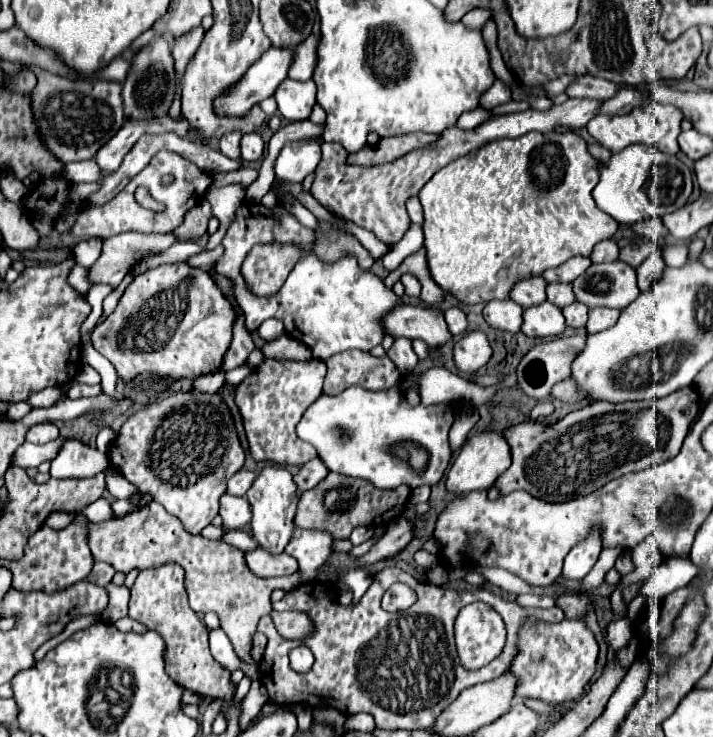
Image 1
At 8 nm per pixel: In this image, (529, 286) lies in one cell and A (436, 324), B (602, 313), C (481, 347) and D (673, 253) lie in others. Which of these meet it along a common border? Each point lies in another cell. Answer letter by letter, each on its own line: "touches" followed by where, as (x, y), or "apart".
A: apart
B: apart
C: apart
D: apart

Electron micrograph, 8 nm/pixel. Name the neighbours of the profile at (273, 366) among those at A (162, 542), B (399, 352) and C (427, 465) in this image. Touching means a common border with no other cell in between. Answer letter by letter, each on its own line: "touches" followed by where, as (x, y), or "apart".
A: apart
B: apart
C: touches (299, 421)

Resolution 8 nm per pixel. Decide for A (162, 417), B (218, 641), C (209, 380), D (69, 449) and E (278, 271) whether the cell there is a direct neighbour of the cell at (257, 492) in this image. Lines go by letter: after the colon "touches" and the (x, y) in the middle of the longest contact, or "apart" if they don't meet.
A: apart
B: apart
C: apart
D: apart
E: apart

